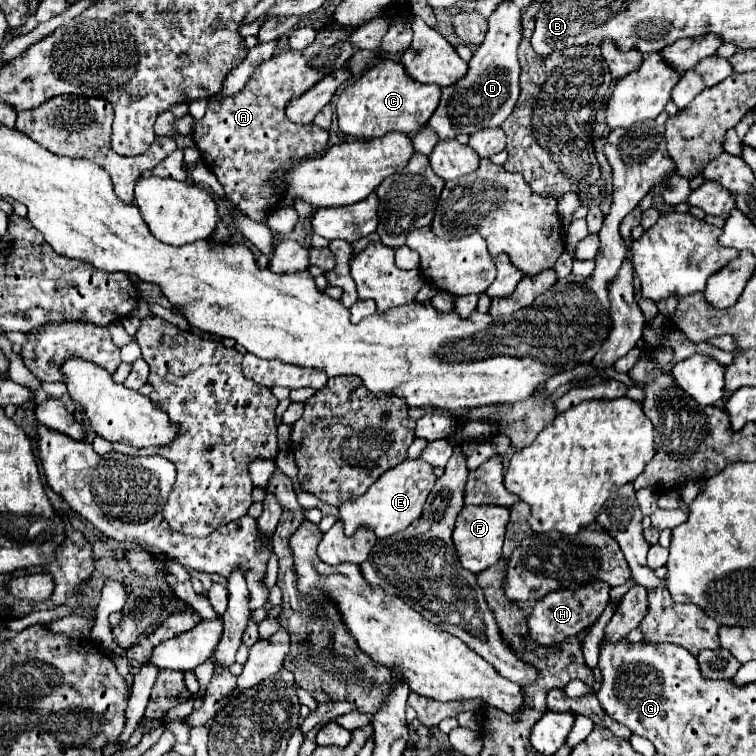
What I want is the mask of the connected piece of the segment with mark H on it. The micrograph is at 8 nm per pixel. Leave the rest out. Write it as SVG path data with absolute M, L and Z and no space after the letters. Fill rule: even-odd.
M592 583L578 589L560 589L548 593L544 599L540 599L528 617L528 629L532 639L536 639L542 645L554 645L564 641L570 635L578 635L580 631L592 627L592 623L602 615L604 607L608 605L608 583Z

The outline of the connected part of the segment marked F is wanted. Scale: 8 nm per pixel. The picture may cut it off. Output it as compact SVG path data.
M466 505L460 511L454 531L452 531L452 541L464 569L472 573L480 573L500 559L504 527L508 523L508 517L510 517L510 509L498 507L498 505Z

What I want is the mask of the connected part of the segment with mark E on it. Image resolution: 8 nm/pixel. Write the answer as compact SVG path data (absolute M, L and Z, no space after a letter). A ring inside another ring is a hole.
M406 459L406 463L398 463L394 471L386 471L366 495L360 495L358 499L352 499L350 503L344 503L340 507L340 519L344 523L344 533L350 537L356 529L366 527L376 533L378 539L386 539L398 531L404 531L414 519L420 517L422 505L430 493L430 489L436 483L436 475L432 473L432 465L428 465L422 459Z

